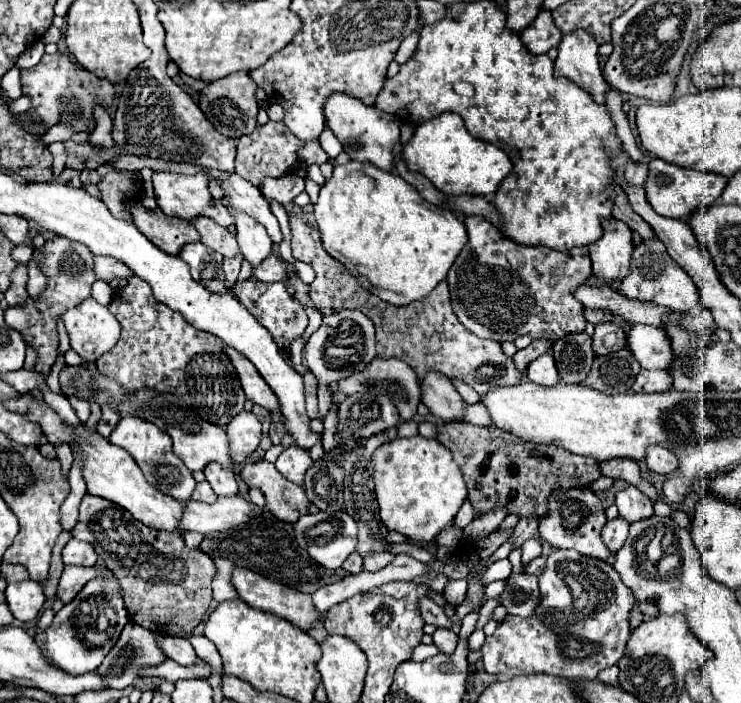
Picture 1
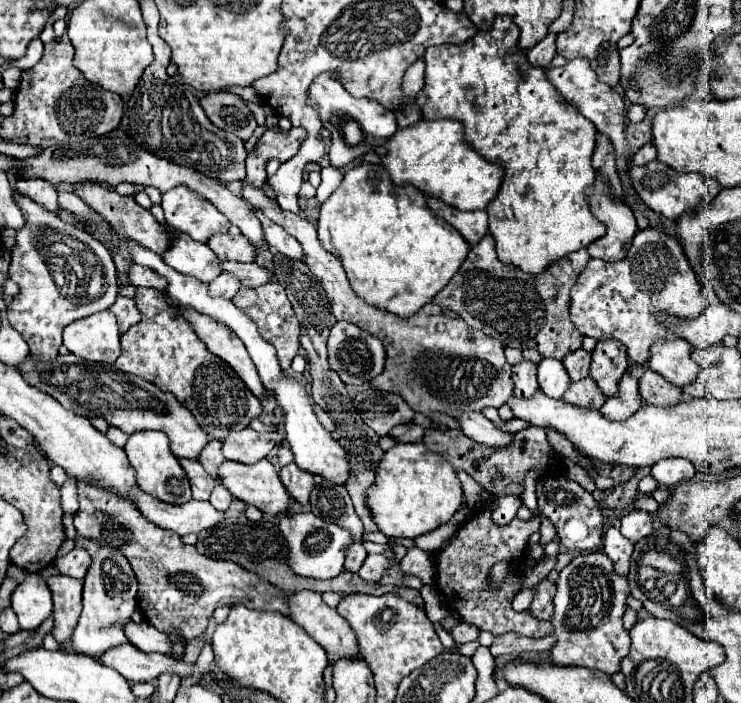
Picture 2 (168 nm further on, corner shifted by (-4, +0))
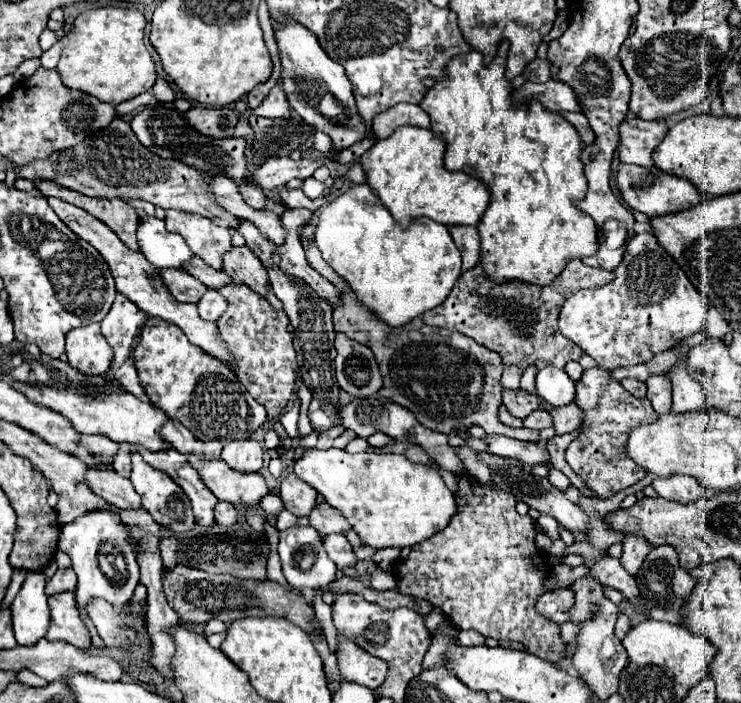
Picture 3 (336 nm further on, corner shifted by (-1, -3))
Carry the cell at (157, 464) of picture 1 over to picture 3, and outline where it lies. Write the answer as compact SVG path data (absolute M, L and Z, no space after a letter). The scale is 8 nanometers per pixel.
M133 452L131 454L131 462L133 462L133 472L131 472L131 478L129 480L135 486L137 494L141 496L143 508L153 516L153 520L157 524L167 526L173 532L191 530L195 526L195 518L193 518L193 512L191 512L189 498L185 496L185 492L181 490L181 486L177 482L173 482L165 472L149 466L139 452Z

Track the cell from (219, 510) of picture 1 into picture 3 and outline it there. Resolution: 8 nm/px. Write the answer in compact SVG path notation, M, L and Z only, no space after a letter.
M89 468L85 480L95 494L109 500L109 504L119 510L139 510L143 506L133 484L113 470Z

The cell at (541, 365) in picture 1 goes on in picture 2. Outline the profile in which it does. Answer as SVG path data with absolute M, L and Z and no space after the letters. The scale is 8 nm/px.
M542 359L538 365L538 383L542 393L546 393L552 399L562 399L566 389L570 387L570 377L566 375L566 369L556 359Z

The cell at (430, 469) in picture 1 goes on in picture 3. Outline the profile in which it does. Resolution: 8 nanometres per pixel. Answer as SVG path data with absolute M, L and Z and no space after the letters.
M307 448L299 460L295 460L293 472L313 486L333 508L337 508L353 526L353 530L373 548L405 548L413 546L417 542L427 540L435 532L443 530L453 514L457 512L455 498L445 486L439 470L435 466L423 466L413 464L409 458L401 454L375 454L375 452L361 452L361 454L349 454L339 448L319 450L319 448Z

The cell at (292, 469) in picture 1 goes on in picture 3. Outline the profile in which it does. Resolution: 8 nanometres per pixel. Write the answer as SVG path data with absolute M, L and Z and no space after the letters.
M289 474L287 478L283 478L279 490L281 490L279 496L289 512L297 516L309 516L317 498L317 492L309 484L299 480L295 474Z

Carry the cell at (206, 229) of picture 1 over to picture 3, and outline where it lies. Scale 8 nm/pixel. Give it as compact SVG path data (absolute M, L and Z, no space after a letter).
M233 246L225 256L223 256L223 270L241 284L247 284L253 288L257 294L265 296L267 294L267 270L263 268L261 260L249 252L247 246Z

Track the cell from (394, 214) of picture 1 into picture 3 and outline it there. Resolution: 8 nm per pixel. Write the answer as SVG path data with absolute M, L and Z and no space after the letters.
M365 182L351 186L331 204L319 210L315 244L319 246L325 262L343 280L347 280L357 296L389 326L403 326L415 316L421 316L423 312L439 306L461 276L461 252L457 250L447 226L423 216L413 218L407 228L401 228Z

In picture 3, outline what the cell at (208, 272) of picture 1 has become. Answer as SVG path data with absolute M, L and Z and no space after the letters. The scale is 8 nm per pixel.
M143 216L139 230L137 230L139 246L145 258L155 268L183 268L191 258L193 252L185 244L183 236L169 234L165 222L155 216Z

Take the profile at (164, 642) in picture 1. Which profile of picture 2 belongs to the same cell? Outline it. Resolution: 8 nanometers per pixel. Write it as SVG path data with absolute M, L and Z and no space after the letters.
M126 621L124 635L128 637L128 643L132 643L142 653L154 653L154 651L156 653L170 653L172 651L172 645L170 645L166 633L160 633L148 621L142 621L142 623Z

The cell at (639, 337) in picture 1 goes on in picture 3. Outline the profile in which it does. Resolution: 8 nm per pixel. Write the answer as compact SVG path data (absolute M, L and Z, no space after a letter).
M699 332L681 344L677 344L679 350L679 362L669 370L669 380L673 384L673 412L695 412L705 408L705 394L703 388L689 376L687 370L687 352L701 344L707 338L705 332Z

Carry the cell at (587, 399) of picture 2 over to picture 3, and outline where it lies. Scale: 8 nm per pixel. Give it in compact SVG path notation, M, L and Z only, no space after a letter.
M575 402L553 408L551 414L553 414L553 426L555 426L557 434L567 434L567 432L579 430L583 424L583 412Z

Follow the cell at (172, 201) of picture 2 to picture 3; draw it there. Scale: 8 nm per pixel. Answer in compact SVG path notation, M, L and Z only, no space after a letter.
M167 210L165 224L169 232L177 232L185 238L195 256L203 258L213 268L221 268L223 254L231 250L231 234L227 228L215 226L209 218L181 210Z

